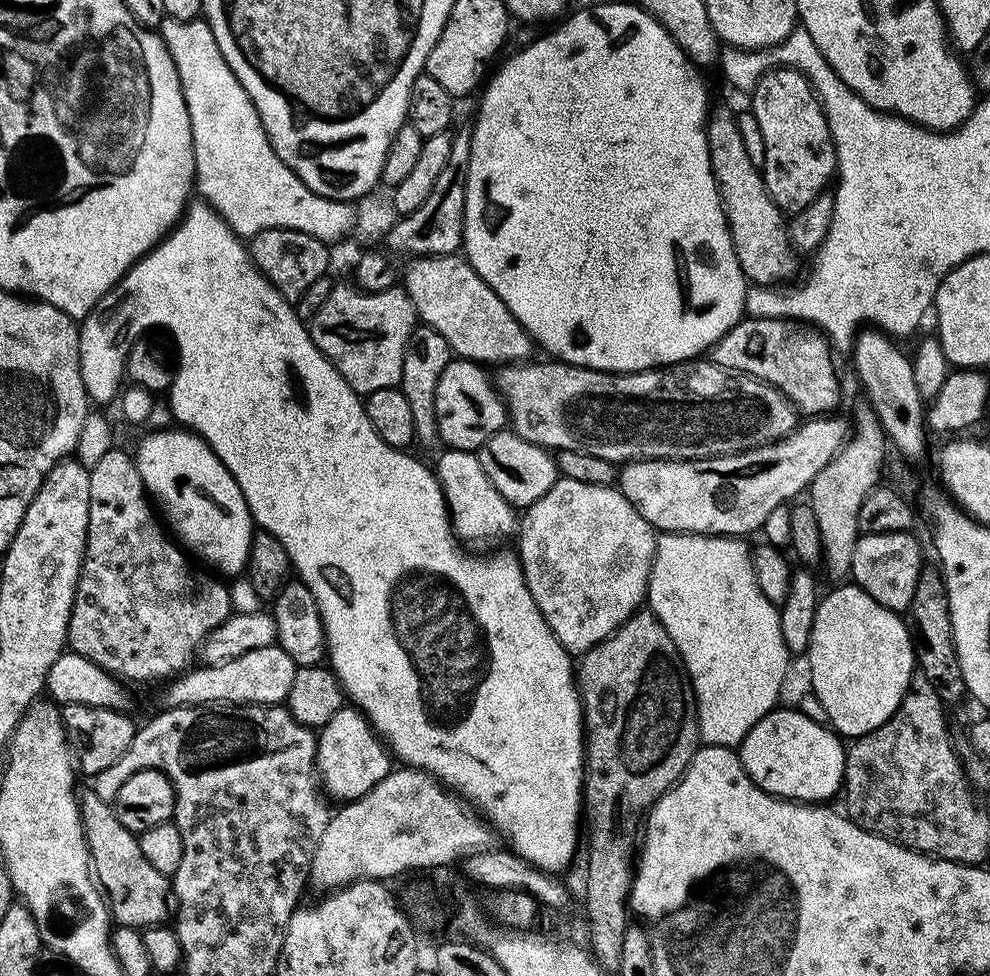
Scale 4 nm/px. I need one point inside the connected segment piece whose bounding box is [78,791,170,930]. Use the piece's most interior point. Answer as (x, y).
(138, 896)

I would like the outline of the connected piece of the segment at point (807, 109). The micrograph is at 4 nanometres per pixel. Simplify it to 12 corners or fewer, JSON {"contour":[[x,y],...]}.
{"contour":[[768,69],[752,89],[766,190],[801,212],[837,175],[812,83]]}

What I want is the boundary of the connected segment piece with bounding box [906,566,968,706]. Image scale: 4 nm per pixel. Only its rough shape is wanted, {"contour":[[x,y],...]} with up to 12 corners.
{"contour":[[935,567],[920,573],[906,616],[916,668],[952,706],[968,696],[950,598]]}

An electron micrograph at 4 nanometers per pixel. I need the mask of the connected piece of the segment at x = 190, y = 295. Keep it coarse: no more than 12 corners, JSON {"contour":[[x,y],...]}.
{"contour":[[207,203],[82,320],[89,401],[184,292],[175,423],[314,594],[401,765],[576,856],[574,660],[519,555]]}

